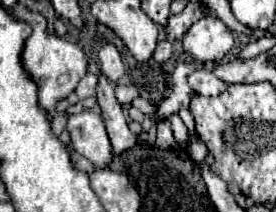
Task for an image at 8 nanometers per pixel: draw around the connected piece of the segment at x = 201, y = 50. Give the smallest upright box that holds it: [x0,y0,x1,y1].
[183,16,233,66]

